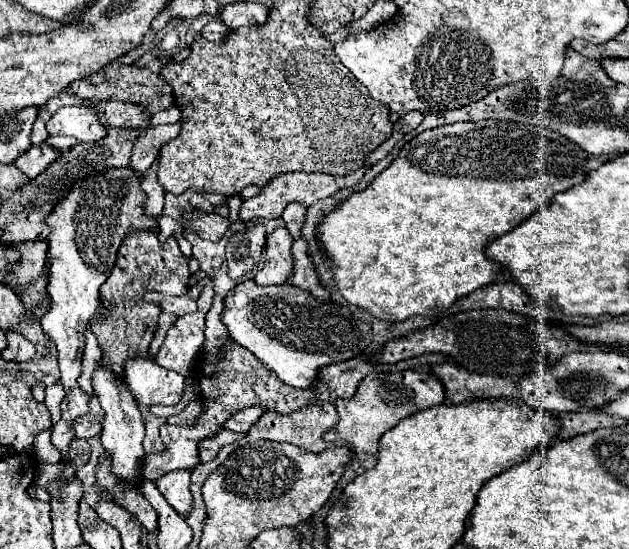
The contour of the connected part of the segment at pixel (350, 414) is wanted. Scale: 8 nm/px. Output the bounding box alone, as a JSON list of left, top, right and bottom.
[323,371,445,469]

